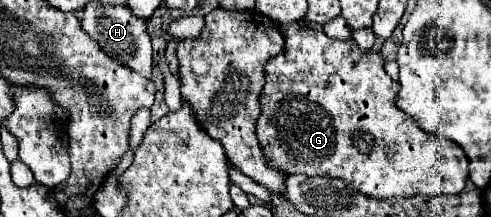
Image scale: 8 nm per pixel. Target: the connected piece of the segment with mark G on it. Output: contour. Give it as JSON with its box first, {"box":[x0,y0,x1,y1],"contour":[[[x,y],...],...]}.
{"box":[256,21,468,199],"contour":[[[294,21],[288,25],[280,25],[280,31],[284,35],[284,49],[280,55],[272,57],[266,65],[264,65],[264,73],[266,73],[266,85],[262,89],[262,97],[260,97],[260,119],[258,119],[258,127],[256,127],[256,135],[258,141],[262,145],[262,151],[266,155],[268,165],[272,165],[274,169],[280,169],[286,175],[292,173],[302,173],[308,177],[314,175],[326,175],[326,177],[340,177],[346,183],[350,183],[352,187],[356,187],[360,193],[374,197],[374,199],[392,199],[392,197],[414,197],[414,195],[456,195],[466,187],[466,177],[468,177],[468,159],[464,155],[462,149],[458,149],[456,143],[452,141],[444,141],[440,137],[432,137],[430,133],[426,133],[424,129],[418,127],[416,121],[412,121],[408,115],[404,115],[394,101],[394,95],[398,93],[398,83],[394,79],[390,79],[384,71],[384,59],[380,53],[370,51],[362,51],[358,49],[358,45],[354,41],[338,41],[338,39],[330,39],[326,37],[322,31],[316,29],[300,29],[300,25],[296,25]]]}

